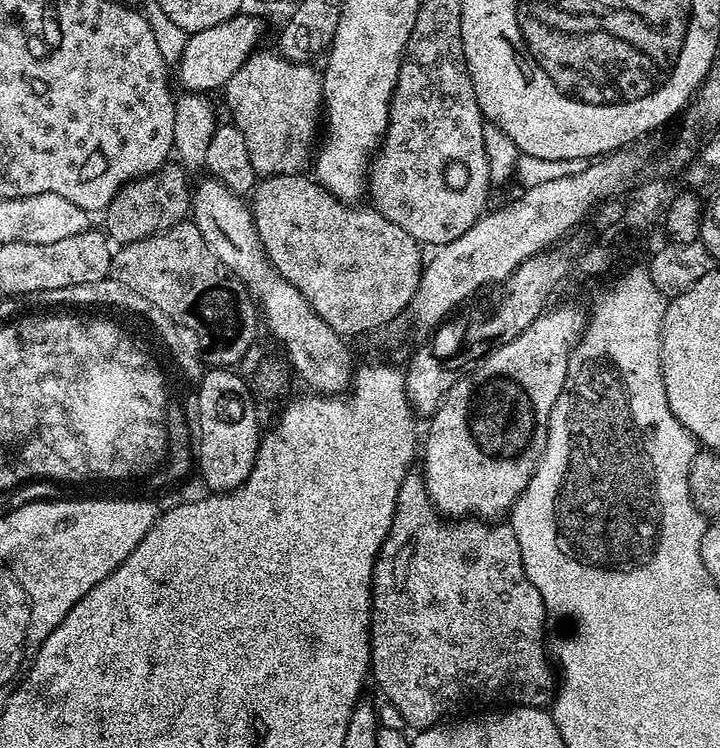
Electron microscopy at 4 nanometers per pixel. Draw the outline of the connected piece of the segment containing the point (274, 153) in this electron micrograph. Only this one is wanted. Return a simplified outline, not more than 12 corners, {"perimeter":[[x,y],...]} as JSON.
{"perimeter":[[253,52],[222,89],[260,178],[309,167],[321,73]]}

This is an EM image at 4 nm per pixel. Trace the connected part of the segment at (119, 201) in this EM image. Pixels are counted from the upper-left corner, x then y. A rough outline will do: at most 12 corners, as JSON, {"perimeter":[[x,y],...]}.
{"perimeter":[[169,162],[123,184],[102,213],[116,246],[185,223],[189,173]]}

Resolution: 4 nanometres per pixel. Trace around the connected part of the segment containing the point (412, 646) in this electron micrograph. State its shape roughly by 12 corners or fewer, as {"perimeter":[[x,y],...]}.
{"perimeter":[[409,471],[372,571],[370,676],[412,730],[551,705],[511,523]]}

